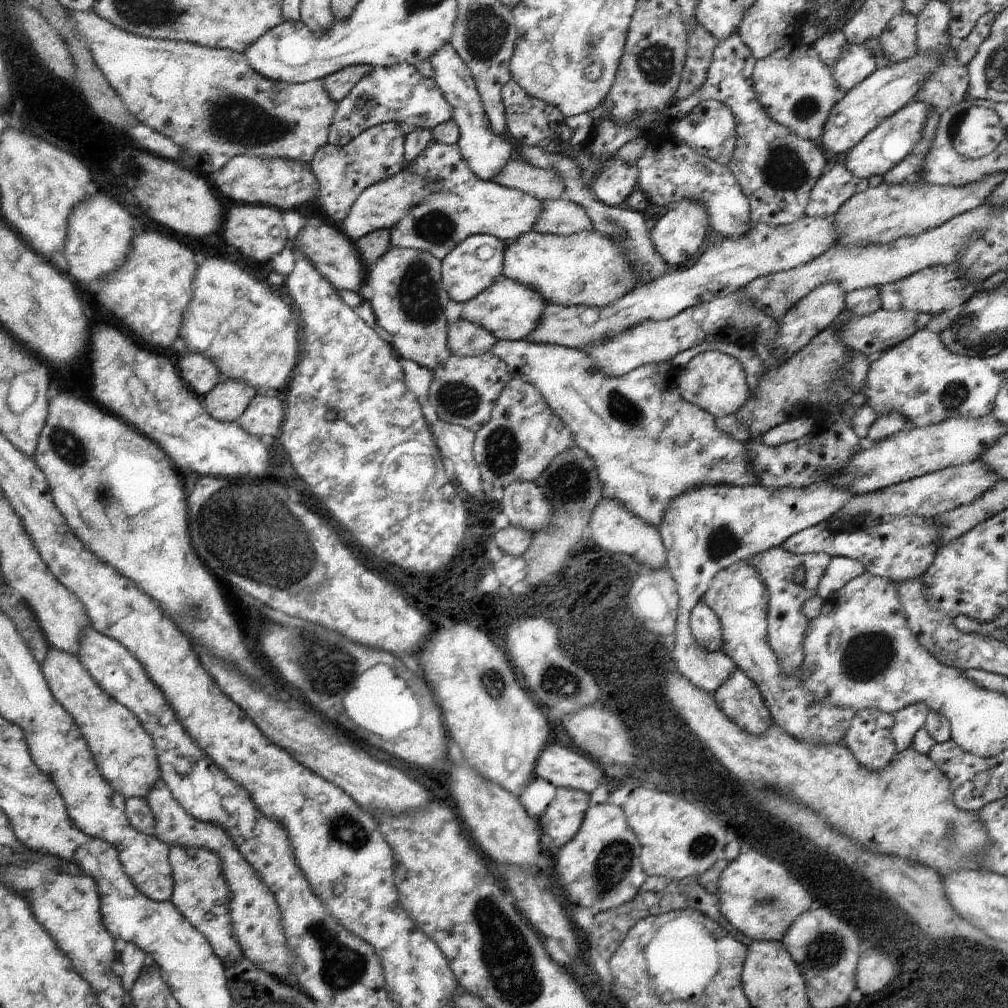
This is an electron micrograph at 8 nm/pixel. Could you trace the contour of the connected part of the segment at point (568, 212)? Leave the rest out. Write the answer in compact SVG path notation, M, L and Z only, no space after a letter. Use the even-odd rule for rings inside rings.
M565 199L542 201L542 212L532 232L558 236L570 236L577 232L588 232L593 224L586 210L579 204Z

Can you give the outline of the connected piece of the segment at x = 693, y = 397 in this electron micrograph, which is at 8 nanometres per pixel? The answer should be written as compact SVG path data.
M706 351L694 356L676 376L676 386L686 402L695 404L715 418L734 415L741 410L751 392L742 364L736 358L720 351Z

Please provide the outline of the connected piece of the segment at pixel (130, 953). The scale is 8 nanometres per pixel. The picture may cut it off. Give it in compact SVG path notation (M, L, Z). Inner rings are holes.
M127 942L124 950L118 953L118 967L120 971L120 984L126 992L132 990L134 982L138 980L140 971L144 966L154 964L152 957L142 952L136 943Z

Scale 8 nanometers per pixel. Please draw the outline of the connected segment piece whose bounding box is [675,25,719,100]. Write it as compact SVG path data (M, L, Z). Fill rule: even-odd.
M700 25L696 26L696 30L687 32L687 36L688 50L679 87L675 94L676 100L686 100L706 82L708 69L712 64L713 52L719 41Z

